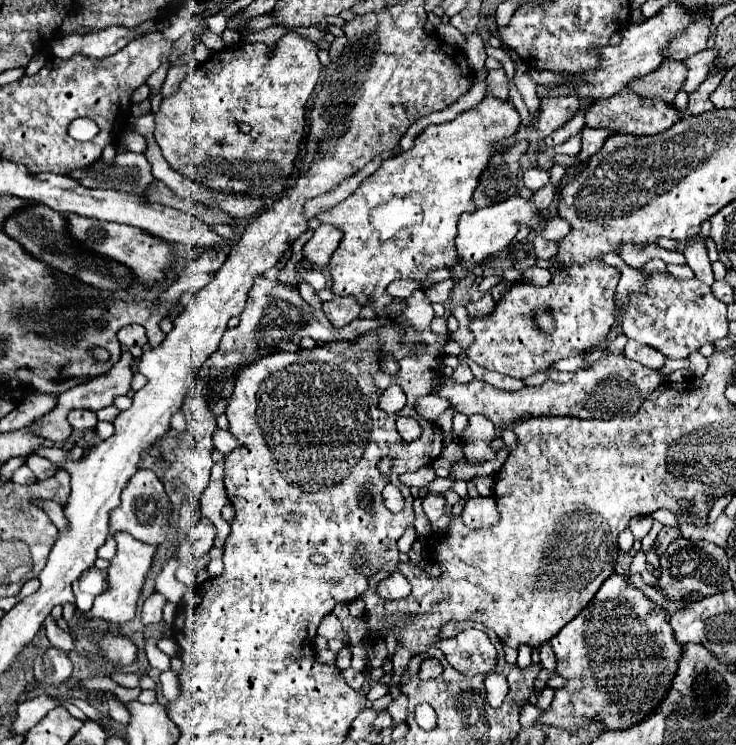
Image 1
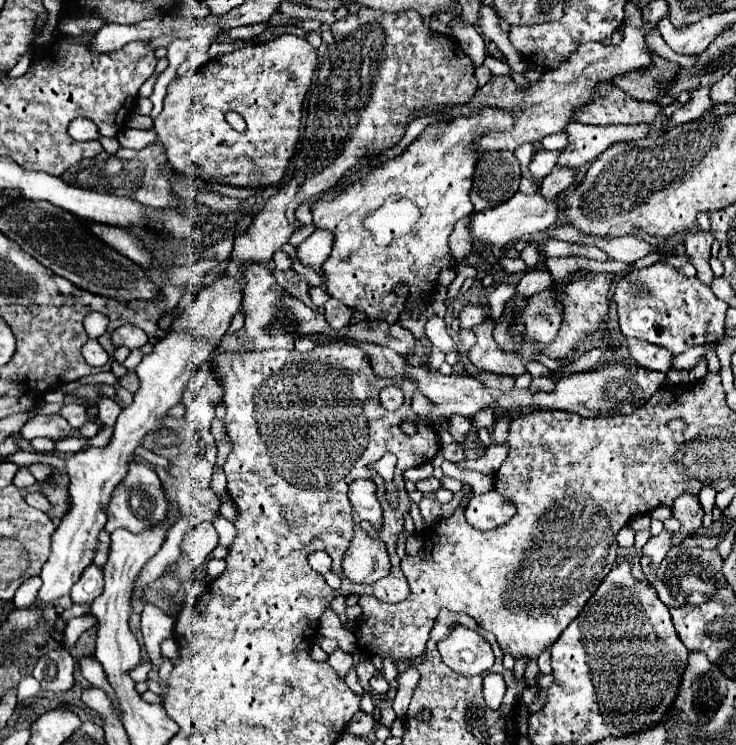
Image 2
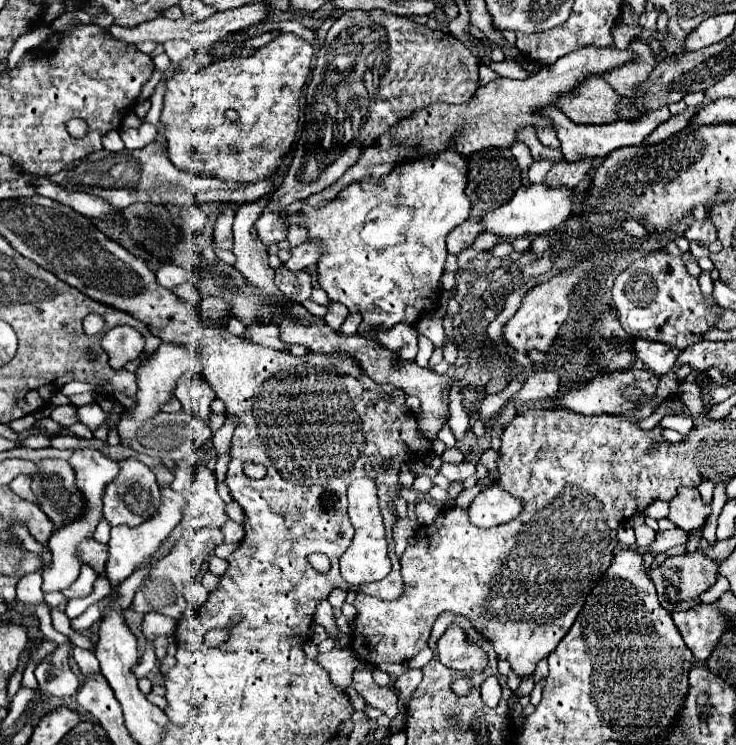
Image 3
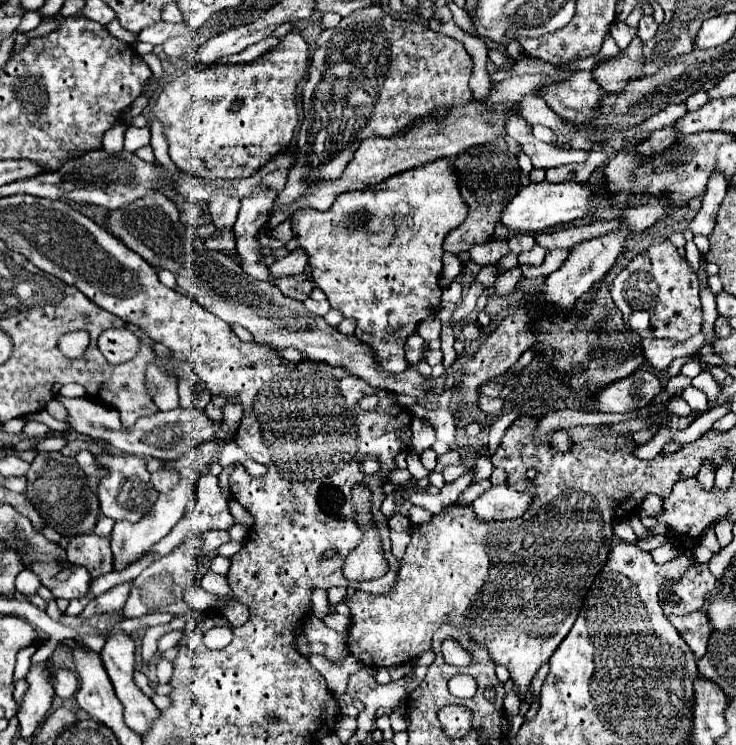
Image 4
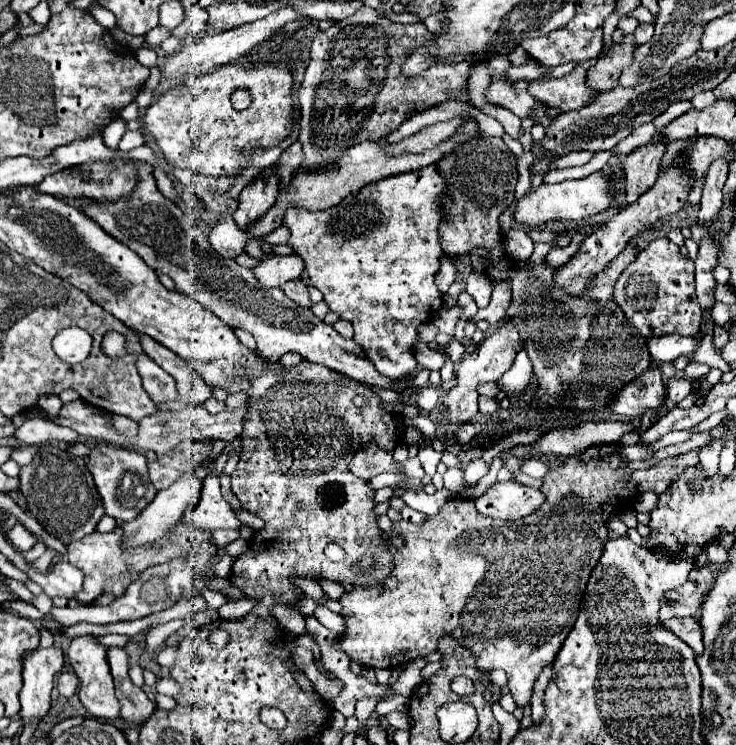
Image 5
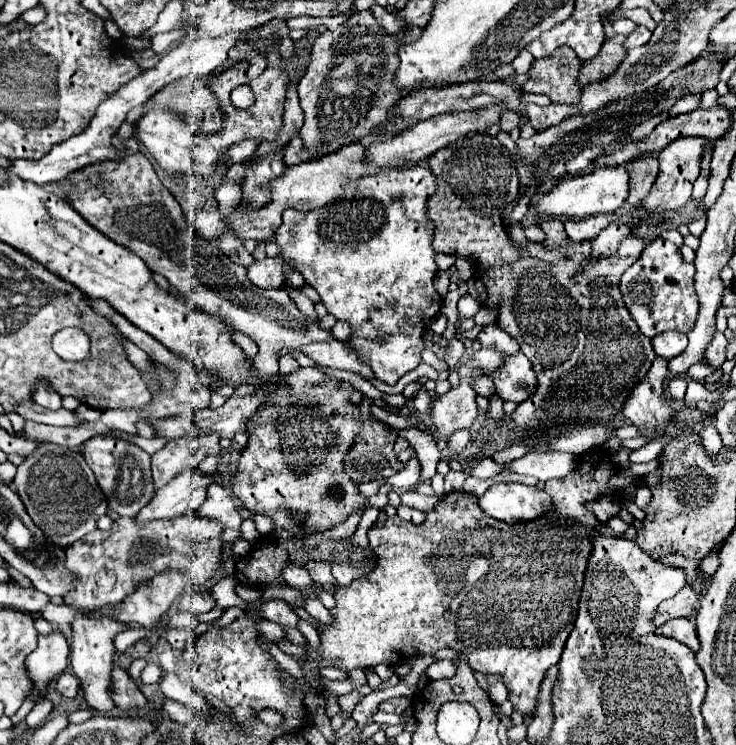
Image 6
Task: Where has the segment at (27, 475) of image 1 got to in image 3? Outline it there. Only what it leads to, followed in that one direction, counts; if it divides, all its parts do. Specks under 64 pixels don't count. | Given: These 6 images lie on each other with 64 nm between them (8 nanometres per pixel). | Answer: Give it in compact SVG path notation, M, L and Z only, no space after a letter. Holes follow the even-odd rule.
M22 474L22 476L16 476L8 486L21 498L26 498L26 500L38 504L36 496L34 496L30 488L30 476L24 476L24 474Z

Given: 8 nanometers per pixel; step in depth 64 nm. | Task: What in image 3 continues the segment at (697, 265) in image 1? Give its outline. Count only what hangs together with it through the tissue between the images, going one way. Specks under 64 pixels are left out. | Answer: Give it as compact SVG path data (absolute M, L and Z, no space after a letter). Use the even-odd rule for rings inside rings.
M708 202L706 204L706 220L704 222L698 222L698 220L694 220L690 226L688 226L688 230L684 232L684 236L690 240L690 242L704 242L704 244L708 244L708 242L714 242L716 240L716 228L714 228L714 224L712 224L712 220L710 220L710 210L712 210L712 202ZM702 272L700 278L700 290L704 292L704 296L708 296L708 304L716 304L716 300L712 300L712 280L710 280L710 272Z

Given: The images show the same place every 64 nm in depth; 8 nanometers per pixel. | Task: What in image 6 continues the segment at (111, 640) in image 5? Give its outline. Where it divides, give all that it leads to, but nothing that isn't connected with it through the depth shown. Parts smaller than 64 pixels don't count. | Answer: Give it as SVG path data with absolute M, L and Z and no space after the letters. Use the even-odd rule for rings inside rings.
M144 628L129 629L120 634L117 634L114 638L114 645L120 652L125 652L135 642L143 639L146 635Z

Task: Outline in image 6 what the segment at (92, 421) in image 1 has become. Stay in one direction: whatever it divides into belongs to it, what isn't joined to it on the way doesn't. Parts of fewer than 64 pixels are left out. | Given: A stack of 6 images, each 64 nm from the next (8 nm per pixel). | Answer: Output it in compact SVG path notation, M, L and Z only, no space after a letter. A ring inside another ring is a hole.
M40 380L36 384L36 388L32 388L32 400L40 406L50 408L50 410L58 410L62 396L58 392L54 392L54 388L50 388L44 380Z

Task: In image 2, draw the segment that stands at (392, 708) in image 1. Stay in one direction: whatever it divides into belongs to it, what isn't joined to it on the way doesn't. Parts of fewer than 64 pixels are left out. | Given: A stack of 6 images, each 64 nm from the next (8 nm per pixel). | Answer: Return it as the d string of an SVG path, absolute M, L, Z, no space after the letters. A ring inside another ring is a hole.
M410 666L406 672L402 672L398 676L398 692L396 692L396 698L392 704L394 704L394 712L400 720L404 720L404 716L408 712L408 704L410 704L414 690L416 690L418 680L420 680L420 672L414 666Z

